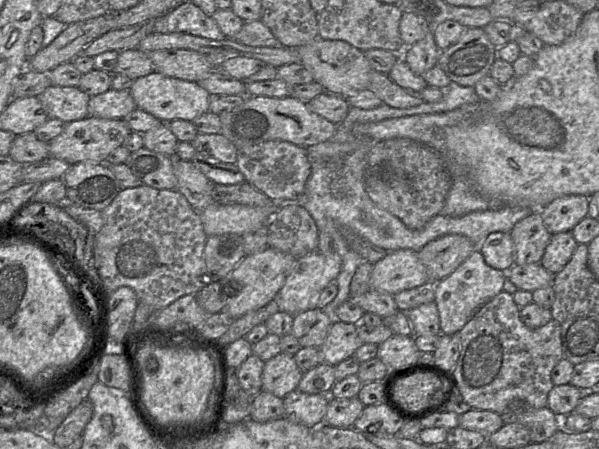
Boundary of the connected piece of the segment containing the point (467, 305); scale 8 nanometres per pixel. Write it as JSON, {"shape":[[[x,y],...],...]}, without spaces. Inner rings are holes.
{"shape":[[[475,249],[452,274],[436,283],[434,301],[439,312],[440,333],[458,333],[480,307],[503,291],[506,277],[506,272],[489,266],[479,249]]]}

